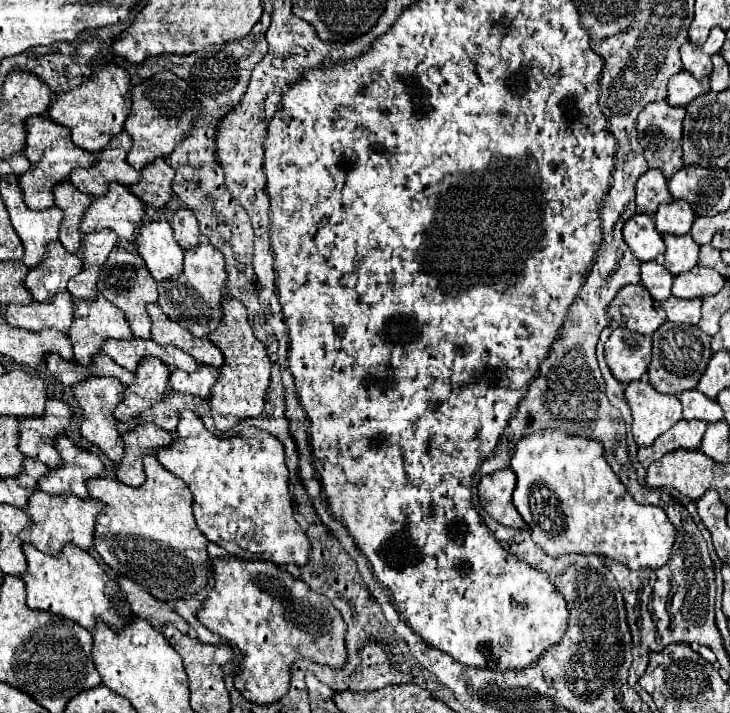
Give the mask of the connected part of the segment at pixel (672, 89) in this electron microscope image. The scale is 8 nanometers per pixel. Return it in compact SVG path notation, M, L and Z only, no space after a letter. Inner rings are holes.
M680 71L668 83L668 99L666 101L672 107L688 107L690 101L694 101L696 97L700 97L708 91L710 91L708 77L698 81L696 77L692 77L692 73Z

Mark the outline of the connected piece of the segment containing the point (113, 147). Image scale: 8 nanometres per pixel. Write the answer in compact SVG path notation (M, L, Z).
M126 131L112 137L108 149L98 153L98 165L92 169L76 169L72 171L70 183L84 191L86 195L98 199L102 197L112 181L118 181L124 187L130 187L140 181L140 173L126 163L126 155L132 149L132 137Z

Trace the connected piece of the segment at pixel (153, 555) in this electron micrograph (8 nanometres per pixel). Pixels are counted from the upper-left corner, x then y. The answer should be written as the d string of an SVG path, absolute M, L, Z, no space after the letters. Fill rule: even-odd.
M152 455L144 457L144 471L146 483L138 489L122 485L120 481L110 477L88 481L90 497L108 505L104 515L96 519L96 551L114 573L136 581L156 599L174 605L176 601L186 599L188 595L196 595L200 589L206 587L210 569L210 555L206 551L208 539L196 527L196 519L192 513L192 491L184 485L184 481L170 475Z

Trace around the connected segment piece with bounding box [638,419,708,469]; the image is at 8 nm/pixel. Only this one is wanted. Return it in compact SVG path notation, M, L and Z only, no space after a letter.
M678 421L668 433L660 435L650 447L640 447L638 449L638 461L642 467L648 469L650 463L658 461L670 451L676 449L700 449L700 441L704 437L708 423L704 421Z

